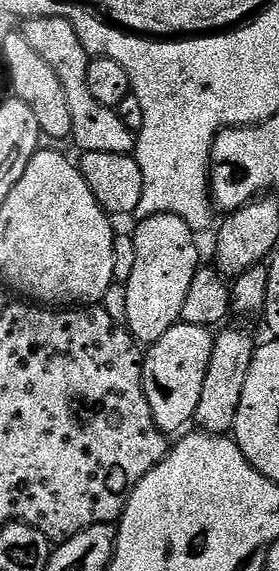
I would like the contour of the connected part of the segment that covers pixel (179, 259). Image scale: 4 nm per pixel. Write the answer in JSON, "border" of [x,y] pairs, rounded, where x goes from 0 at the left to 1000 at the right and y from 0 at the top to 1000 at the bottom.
{"border":[[[563,375],[498,385],[477,401],[491,454],[477,480],[448,501],[441,532],[455,538],[448,573],[502,604],[559,602],[584,587],[606,585],[620,569],[656,557],[663,522],[677,501],[720,468],[706,408],[649,382],[620,375]]]}

